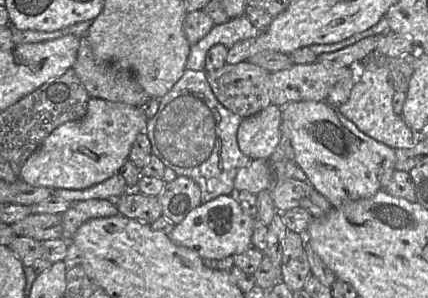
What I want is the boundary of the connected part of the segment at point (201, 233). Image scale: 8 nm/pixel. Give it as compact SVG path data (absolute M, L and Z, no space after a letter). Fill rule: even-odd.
M220 195L191 210L176 224L169 237L177 245L195 251L203 260L220 260L251 249L255 218L245 214L236 195Z

